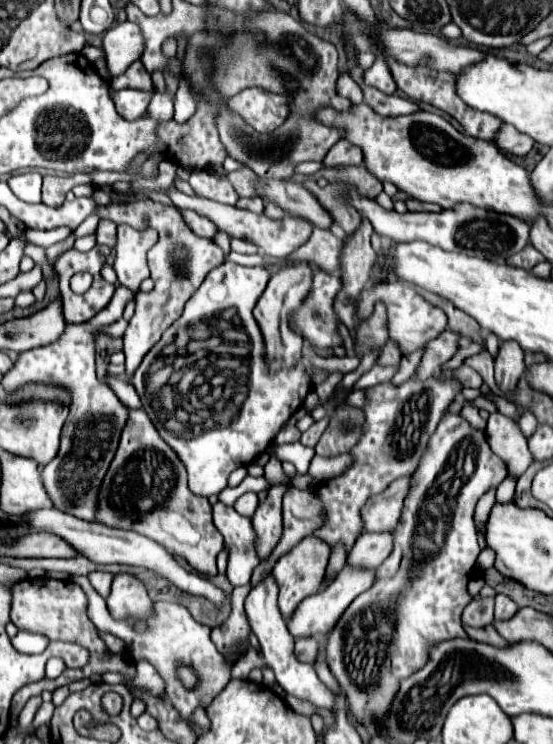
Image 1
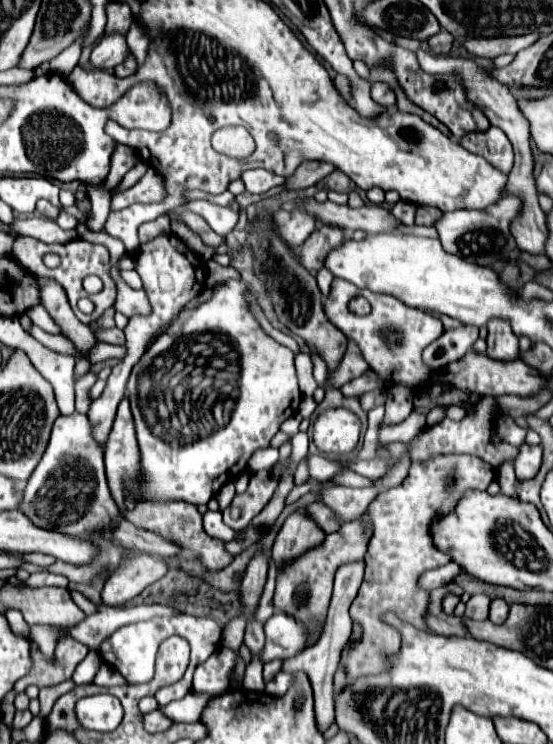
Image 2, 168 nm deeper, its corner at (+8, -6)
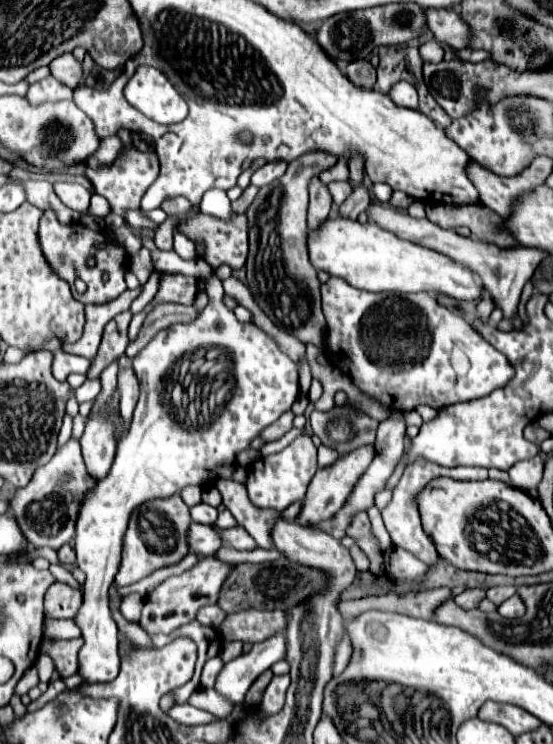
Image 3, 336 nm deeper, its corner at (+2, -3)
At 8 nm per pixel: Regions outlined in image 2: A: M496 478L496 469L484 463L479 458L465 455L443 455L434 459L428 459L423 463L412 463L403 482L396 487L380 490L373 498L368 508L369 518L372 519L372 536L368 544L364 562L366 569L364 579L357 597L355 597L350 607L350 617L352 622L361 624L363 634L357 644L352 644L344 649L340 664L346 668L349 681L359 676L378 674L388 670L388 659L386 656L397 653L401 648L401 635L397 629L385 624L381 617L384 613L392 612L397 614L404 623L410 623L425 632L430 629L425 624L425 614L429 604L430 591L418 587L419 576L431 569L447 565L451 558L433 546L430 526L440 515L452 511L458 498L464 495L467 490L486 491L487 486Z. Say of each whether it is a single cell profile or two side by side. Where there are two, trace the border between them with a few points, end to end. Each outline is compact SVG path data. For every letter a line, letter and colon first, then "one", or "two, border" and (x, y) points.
A: one

